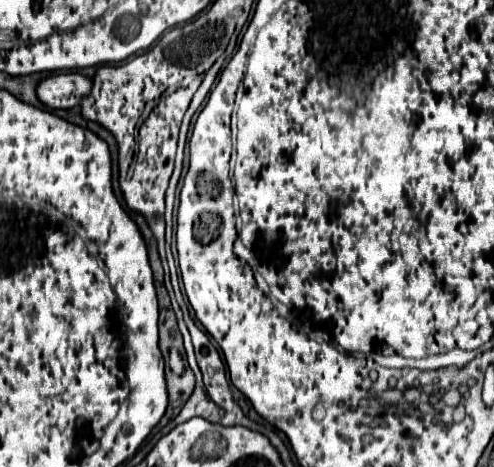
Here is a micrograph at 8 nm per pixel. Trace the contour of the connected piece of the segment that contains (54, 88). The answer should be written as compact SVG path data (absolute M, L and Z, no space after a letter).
M59 73L43 77L35 87L37 99L51 109L71 109L89 93L91 79L79 73Z

